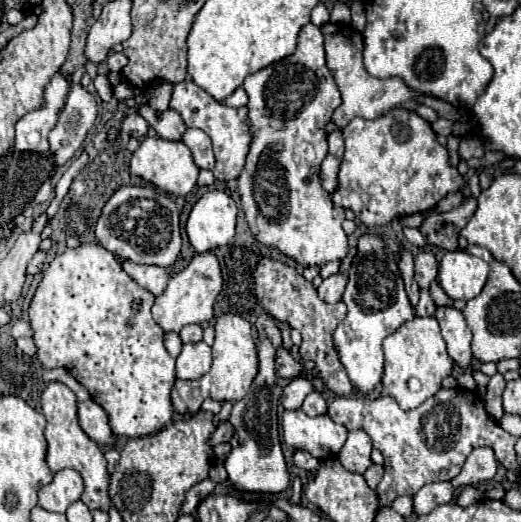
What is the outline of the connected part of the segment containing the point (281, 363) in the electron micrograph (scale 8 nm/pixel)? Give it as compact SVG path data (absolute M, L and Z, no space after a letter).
M278 348L276 356L274 356L274 362L276 362L276 372L278 372L278 378L296 378L300 372L302 372L302 364L298 364L286 348Z

